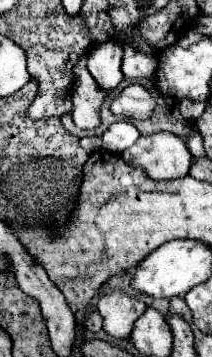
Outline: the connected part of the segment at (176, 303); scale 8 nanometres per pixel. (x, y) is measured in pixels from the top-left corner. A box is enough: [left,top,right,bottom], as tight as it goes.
[170,296,192,326]

